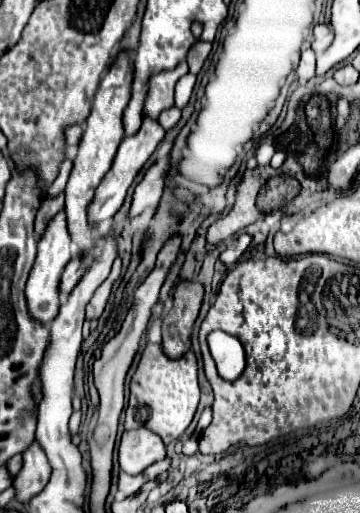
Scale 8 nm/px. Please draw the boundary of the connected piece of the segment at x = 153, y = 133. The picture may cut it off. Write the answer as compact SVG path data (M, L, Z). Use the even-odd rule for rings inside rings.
M144 116L140 130L138 130L134 136L126 136L126 138L120 142L118 152L116 152L114 162L112 162L112 168L110 168L110 172L106 174L104 184L100 184L100 190L96 192L96 202L94 202L94 204L90 206L90 210L88 210L88 212L92 214L92 222L94 222L94 220L106 220L106 218L114 216L114 214L120 210L120 206L122 206L122 202L124 202L124 198L126 198L126 192L128 192L128 188L132 186L136 174L138 174L140 168L148 162L148 158L152 156L152 152L156 150L156 146L158 146L160 140L164 138L164 134L166 134L166 130L158 124L156 118Z

